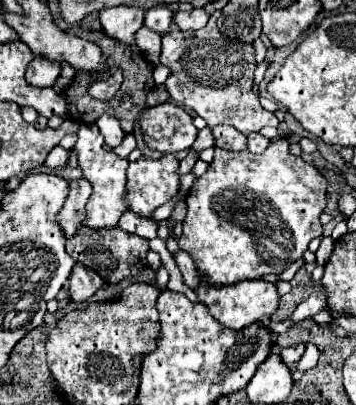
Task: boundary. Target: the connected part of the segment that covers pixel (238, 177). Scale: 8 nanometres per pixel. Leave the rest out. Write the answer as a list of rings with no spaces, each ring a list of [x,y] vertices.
[[[287,139],[271,143],[261,155],[253,155],[249,149],[215,149],[213,163],[203,177],[195,179],[185,203],[187,217],[183,219],[179,247],[193,257],[195,267],[205,275],[205,281],[211,285],[233,285],[243,279],[279,275],[303,257],[311,239],[323,235],[319,215],[327,203],[327,179],[319,169],[301,157],[291,155]]]

